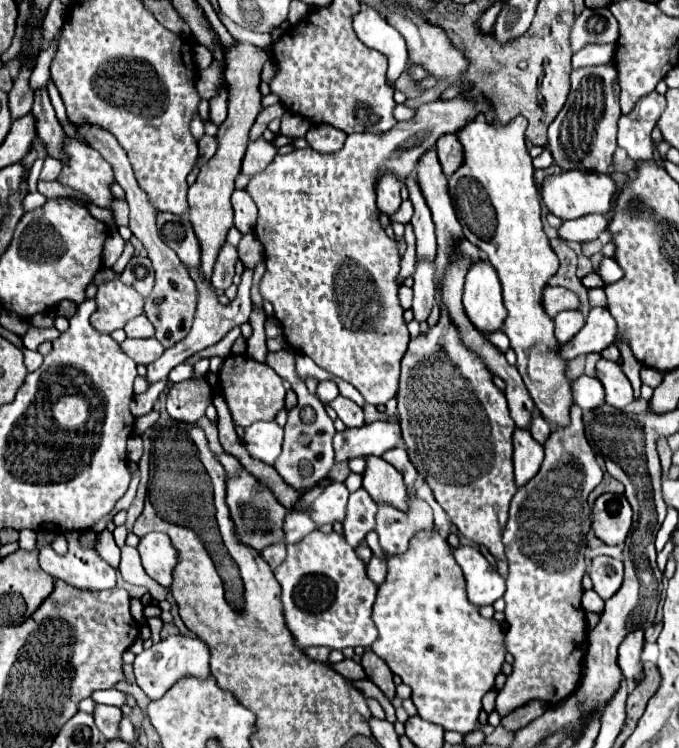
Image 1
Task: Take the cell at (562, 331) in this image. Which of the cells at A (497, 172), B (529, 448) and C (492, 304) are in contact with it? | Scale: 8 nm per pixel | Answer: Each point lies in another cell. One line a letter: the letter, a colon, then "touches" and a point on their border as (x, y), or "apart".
A: touches (554, 331)
B: apart
C: apart

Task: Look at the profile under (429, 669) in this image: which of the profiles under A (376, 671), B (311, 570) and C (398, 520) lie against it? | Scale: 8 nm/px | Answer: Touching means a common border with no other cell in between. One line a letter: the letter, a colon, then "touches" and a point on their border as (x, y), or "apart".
A: touches (382, 659)
B: touches (373, 619)
C: touches (410, 543)

